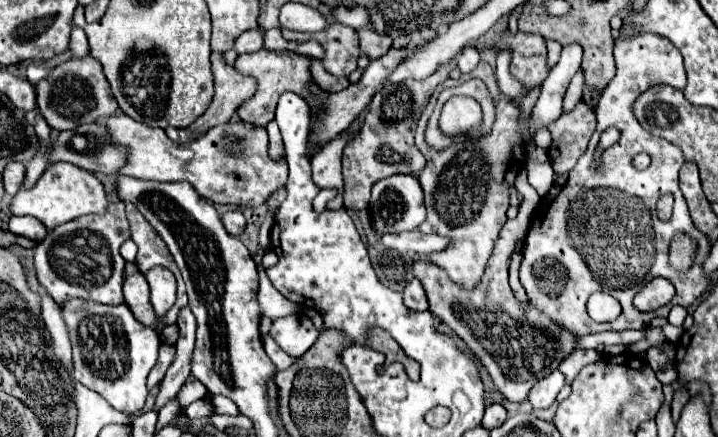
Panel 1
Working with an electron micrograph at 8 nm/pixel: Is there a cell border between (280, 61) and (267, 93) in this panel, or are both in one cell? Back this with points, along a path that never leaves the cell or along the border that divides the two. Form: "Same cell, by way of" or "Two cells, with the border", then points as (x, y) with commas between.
Same cell, by way of (274, 77)

